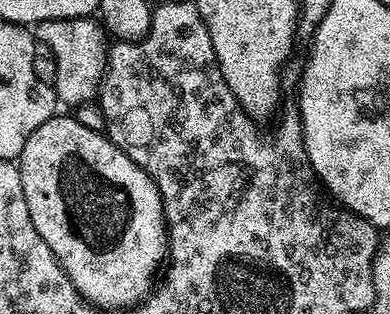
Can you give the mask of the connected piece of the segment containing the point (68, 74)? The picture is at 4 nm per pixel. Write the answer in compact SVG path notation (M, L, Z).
M94 17L58 18L36 22L33 33L40 43L51 49L55 57L55 97L68 108L80 106L82 102L92 101L99 93L103 73L107 67L109 38L102 25Z

